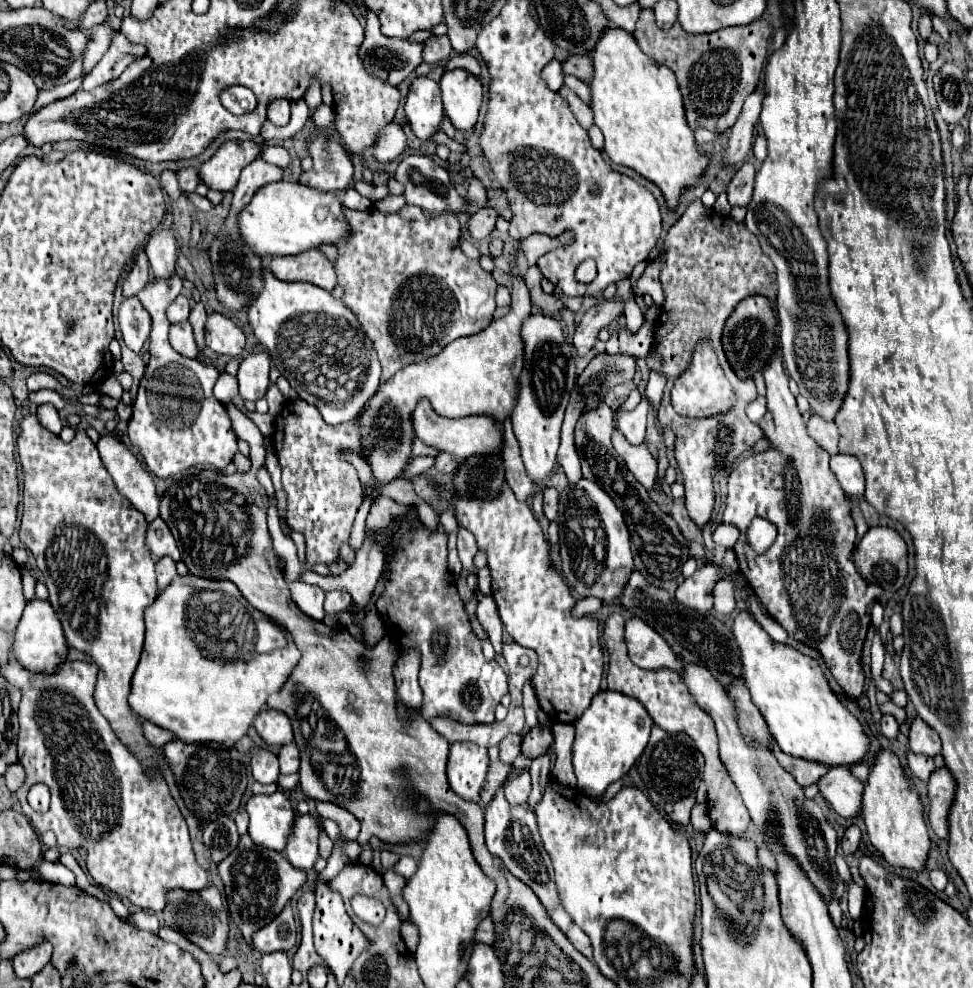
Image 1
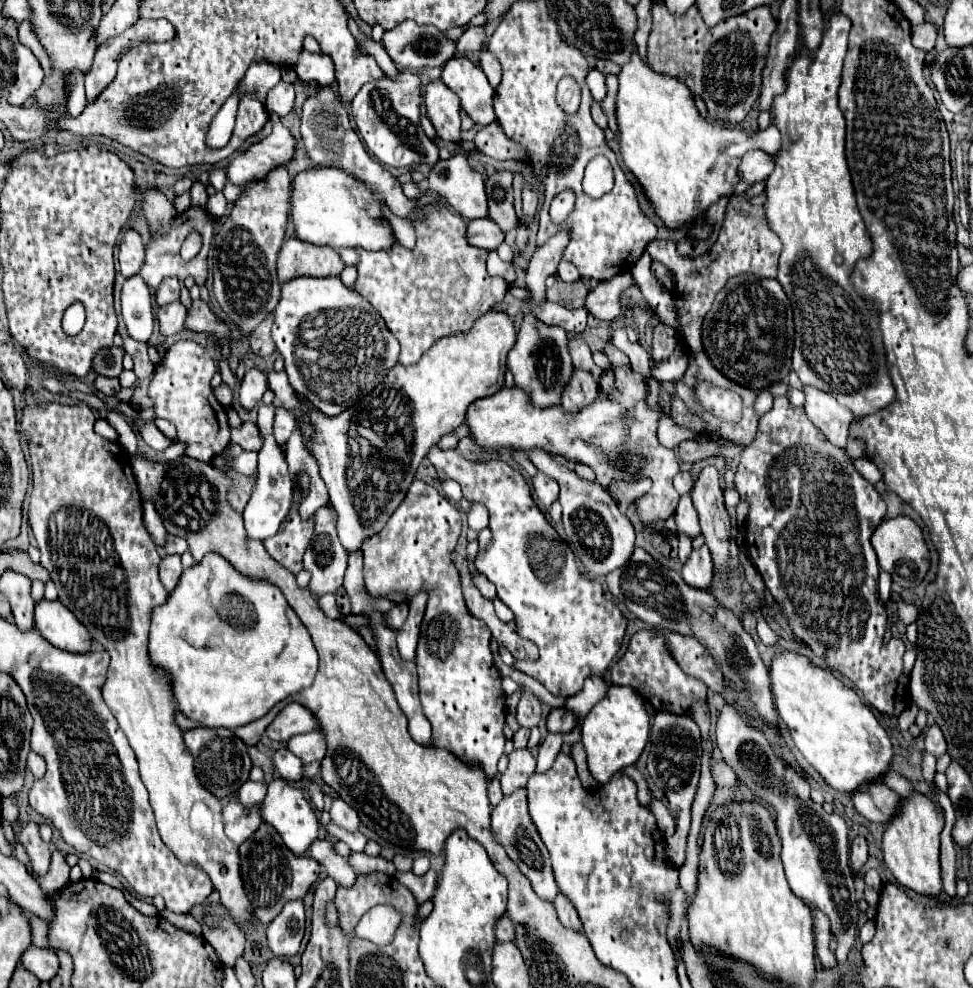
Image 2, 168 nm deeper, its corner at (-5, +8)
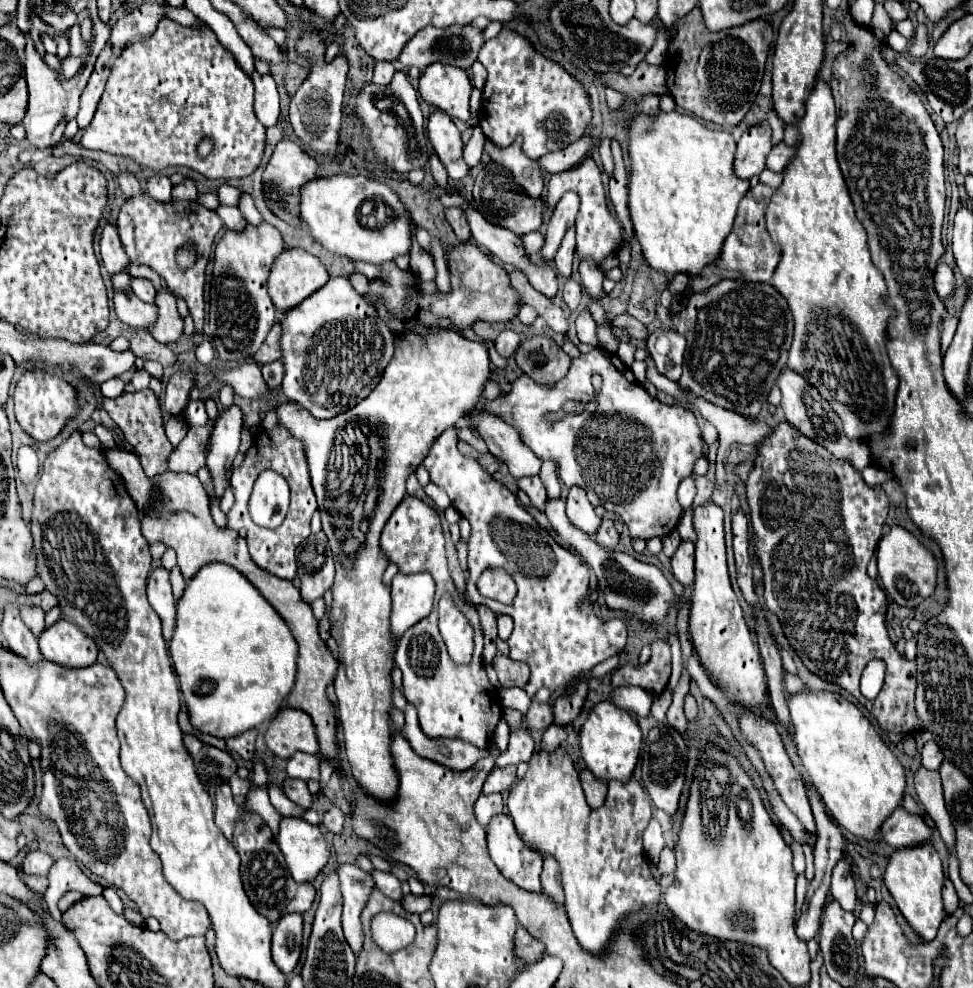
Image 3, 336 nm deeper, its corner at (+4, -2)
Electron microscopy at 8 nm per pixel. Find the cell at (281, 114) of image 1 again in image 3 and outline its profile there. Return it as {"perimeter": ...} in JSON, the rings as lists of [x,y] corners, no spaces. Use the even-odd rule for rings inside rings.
{"perimeter":[[[252,72],[252,82],[254,82],[254,114],[256,118],[266,126],[274,126],[280,116],[280,96],[276,90],[276,82],[272,76],[262,76],[258,72]]]}

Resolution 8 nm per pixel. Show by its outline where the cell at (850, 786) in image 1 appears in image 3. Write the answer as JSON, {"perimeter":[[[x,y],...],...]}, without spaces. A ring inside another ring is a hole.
{"perimeter":[[[902,806],[892,812],[884,822],[882,840],[894,848],[912,848],[932,842],[932,830],[926,826],[924,818],[908,814]]]}

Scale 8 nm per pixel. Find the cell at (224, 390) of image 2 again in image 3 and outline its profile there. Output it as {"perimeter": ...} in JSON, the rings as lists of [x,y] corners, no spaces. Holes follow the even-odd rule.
{"perimeter":[[[162,288],[160,292],[156,292],[154,304],[158,308],[158,318],[148,328],[148,332],[152,334],[154,340],[158,340],[162,344],[176,342],[182,336],[182,324],[184,324],[184,320],[178,316],[174,296],[168,292],[168,288]]]}

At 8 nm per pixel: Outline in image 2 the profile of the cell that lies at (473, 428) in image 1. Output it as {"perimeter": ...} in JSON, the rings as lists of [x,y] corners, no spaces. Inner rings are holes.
{"perimeter":[[[607,368],[599,388],[607,396],[597,398],[595,404],[583,408],[583,412],[569,414],[563,406],[551,406],[551,410],[535,410],[527,406],[527,396],[515,388],[503,388],[499,394],[475,400],[465,414],[465,424],[473,442],[487,454],[497,454],[509,448],[521,448],[531,452],[541,448],[549,454],[559,454],[575,462],[583,462],[593,468],[597,480],[609,488],[611,480],[637,480],[647,476],[653,480],[651,490],[635,500],[639,516],[645,524],[659,518],[669,518],[679,502],[679,494],[673,488],[673,478],[679,472],[679,462],[673,450],[657,442],[657,414],[645,406],[645,382],[633,370]]]}

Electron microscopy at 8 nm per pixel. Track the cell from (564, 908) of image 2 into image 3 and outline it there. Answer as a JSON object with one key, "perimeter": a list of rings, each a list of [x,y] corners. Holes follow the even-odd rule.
{"perimeter":[[[546,856],[544,858],[544,870],[542,870],[542,890],[556,902],[564,904],[564,890],[560,882],[560,866],[556,858]]]}

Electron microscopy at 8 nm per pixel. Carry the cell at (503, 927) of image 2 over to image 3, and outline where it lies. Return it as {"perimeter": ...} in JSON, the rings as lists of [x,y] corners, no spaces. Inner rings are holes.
{"perimeter":[[[518,926],[518,944],[516,944],[516,948],[518,948],[518,956],[522,956],[528,962],[538,962],[542,956],[546,956],[544,944],[538,938],[530,936],[524,926]]]}

